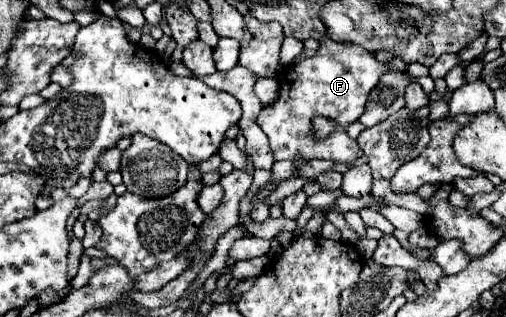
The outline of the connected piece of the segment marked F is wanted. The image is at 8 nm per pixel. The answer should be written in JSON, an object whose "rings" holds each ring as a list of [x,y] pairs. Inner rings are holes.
{"rings":[[[322,38],[320,48],[312,58],[302,60],[292,68],[292,78],[282,78],[280,96],[272,106],[262,108],[258,126],[270,140],[274,160],[332,160],[352,162],[362,156],[358,142],[346,134],[346,126],[356,122],[364,112],[370,90],[378,84],[380,76],[388,72],[368,50],[358,44],[338,44],[332,38]],[[324,116],[335,120],[337,128],[325,140],[315,140],[312,120]]]}

